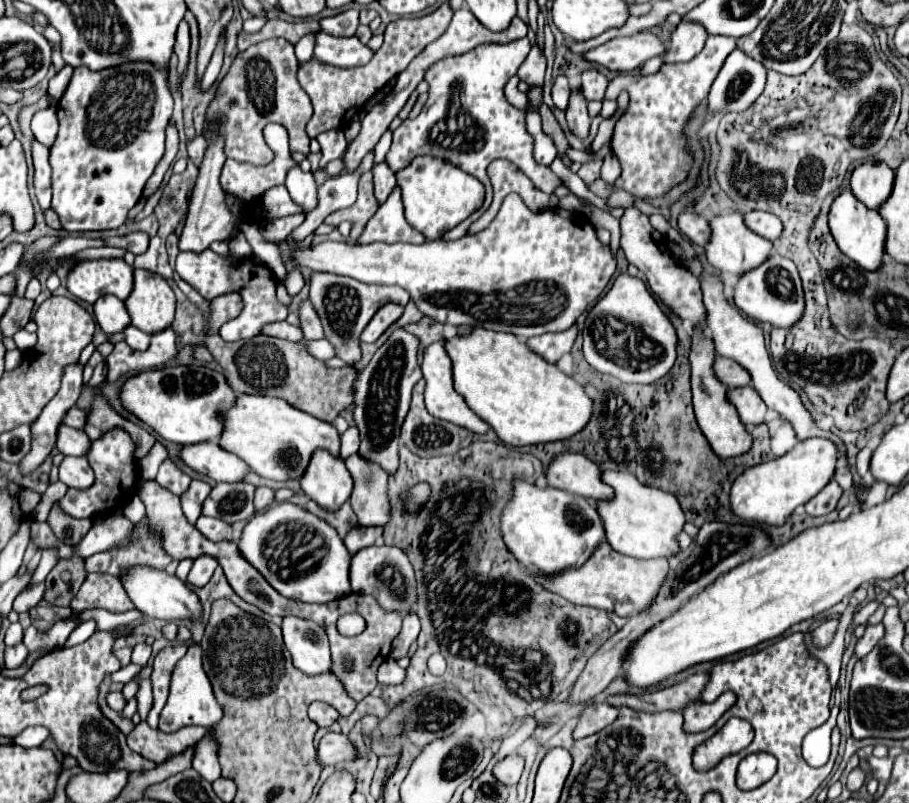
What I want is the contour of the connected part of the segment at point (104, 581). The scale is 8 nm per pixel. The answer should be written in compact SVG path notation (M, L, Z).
M93 572L83 582L77 596L71 600L75 612L103 608L109 612L127 612L134 608L120 580L110 574Z

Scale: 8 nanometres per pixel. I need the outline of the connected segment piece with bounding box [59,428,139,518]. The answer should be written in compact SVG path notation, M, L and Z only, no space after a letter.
M115 428L107 432L103 438L95 440L87 454L87 460L95 472L95 484L87 490L69 488L67 494L59 500L59 508L73 518L95 518L97 514L111 514L115 508L121 508L135 494L135 482L139 478L133 450L133 440L121 428Z

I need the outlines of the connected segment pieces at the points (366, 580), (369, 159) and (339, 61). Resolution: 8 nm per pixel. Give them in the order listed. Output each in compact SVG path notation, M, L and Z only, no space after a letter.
M369 546L359 550L351 558L349 566L349 582L351 590L359 594L371 594L385 610L401 610L407 614L417 600L415 590L415 574L407 554L395 546Z
M369 152L361 166L357 168L357 172L353 174L343 174L337 178L329 178L325 184L319 186L319 196L317 196L317 206L305 214L305 222L295 228L289 236L291 244L301 244L307 236L311 236L319 224L323 224L323 220L341 208L349 208L351 204L355 204L355 196L357 196L357 182L361 178L363 172L373 168L373 152Z
M319 32L315 36L315 56L329 64L355 66L355 64L365 64L365 60L371 60L373 50L361 44L359 38L355 36L337 38L337 36Z

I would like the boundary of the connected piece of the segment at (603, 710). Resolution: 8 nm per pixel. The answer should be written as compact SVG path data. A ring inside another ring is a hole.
M593 702L583 708L579 722L573 730L573 738L579 740L585 736L591 736L591 734L607 728L615 718L617 718L617 708L613 708L607 702Z

